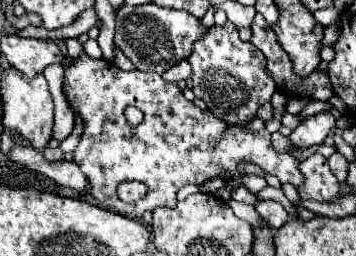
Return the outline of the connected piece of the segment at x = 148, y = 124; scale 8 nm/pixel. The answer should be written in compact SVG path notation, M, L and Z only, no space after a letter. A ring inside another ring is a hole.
M81 52L81 56L71 60L65 68L63 94L71 110L83 120L83 134L77 150L73 152L73 162L77 162L81 172L87 176L87 184L89 184L87 192L105 210L113 210L121 216L135 220L135 218L141 218L143 212L155 210L159 206L175 208L175 194L187 184L201 186L211 178L223 178L223 180L243 178L245 174L239 172L241 162L245 164L251 162L261 166L267 174L277 176L281 184L293 184L295 188L303 184L303 172L299 170L301 160L289 152L277 152L271 146L271 134L265 128L259 132L253 132L243 126L227 124L221 118L213 116L209 110L199 110L197 106L193 106L193 102L185 100L177 84L165 82L161 76L157 76L157 72L137 72L137 70L123 72L109 60L95 60L87 56L87 52ZM127 104L137 106L145 114L143 122L135 128L131 128L123 116L123 110ZM125 180L139 180L145 186L149 186L147 196L135 204L119 202L117 184Z

